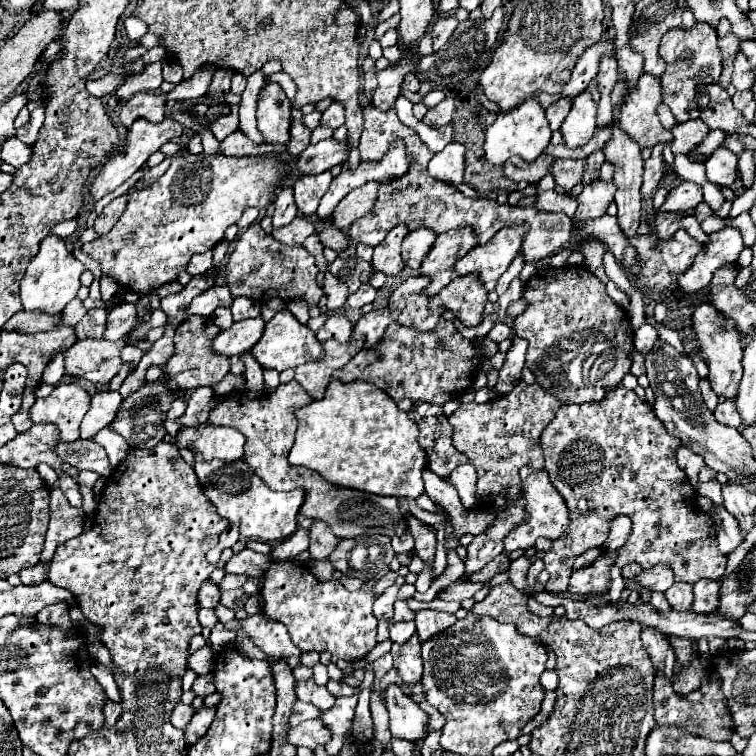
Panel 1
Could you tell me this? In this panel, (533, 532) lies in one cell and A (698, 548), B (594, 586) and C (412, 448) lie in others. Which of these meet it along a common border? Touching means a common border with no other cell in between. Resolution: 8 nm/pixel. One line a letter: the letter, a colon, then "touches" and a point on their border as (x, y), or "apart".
A: touches (566, 507)
B: apart
C: apart

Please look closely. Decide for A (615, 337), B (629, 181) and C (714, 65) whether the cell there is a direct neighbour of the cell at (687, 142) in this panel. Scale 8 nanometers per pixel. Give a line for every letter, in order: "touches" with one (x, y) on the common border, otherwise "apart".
A: apart
B: apart
C: touches (688, 120)

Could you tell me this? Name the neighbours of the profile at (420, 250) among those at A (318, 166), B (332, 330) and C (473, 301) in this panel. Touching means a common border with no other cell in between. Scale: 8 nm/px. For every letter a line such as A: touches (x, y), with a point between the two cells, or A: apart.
A: apart
B: apart
C: apart

